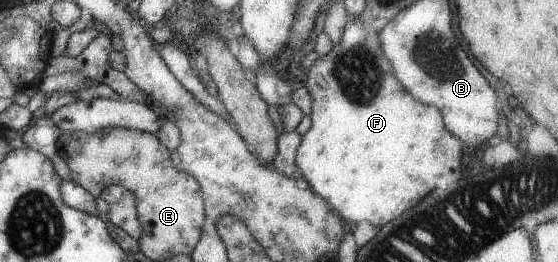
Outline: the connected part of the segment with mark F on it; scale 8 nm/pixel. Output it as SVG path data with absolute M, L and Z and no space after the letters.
M347 16L340 41L332 44L332 48L328 53L320 55L312 62L308 68L308 72L306 72L306 82L304 84L310 95L311 109L309 110L309 117L311 118L311 125L304 132L304 136L301 136L300 144L296 148L295 165L300 170L300 174L302 174L304 185L310 188L311 192L316 194L318 198L322 198L326 202L326 206L330 206L330 210L334 210L342 222L349 224L351 222L358 223L366 220L372 226L384 226L386 222L394 220L404 210L408 210L414 204L418 204L432 188L436 188L440 184L446 186L446 184L452 184L452 182L458 180L458 176L460 176L460 164L458 164L458 160L460 160L460 148L462 148L460 140L454 140L450 136L450 132L444 126L440 110L437 110L433 106L417 102L416 99L412 98L400 86L400 83L397 82L394 74L392 74L390 62L384 58L384 54L380 50L378 32L366 32L361 16Z

